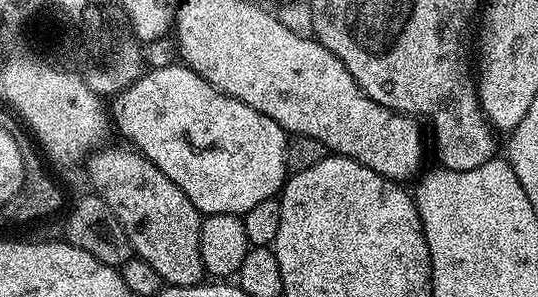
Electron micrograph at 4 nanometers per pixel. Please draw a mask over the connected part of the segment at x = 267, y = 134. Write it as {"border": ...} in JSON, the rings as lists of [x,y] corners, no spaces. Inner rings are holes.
{"border":[[[172,65],[167,68],[148,70],[131,87],[120,91],[114,102],[116,102],[115,111],[113,107],[114,126],[116,123],[119,126],[120,133],[125,138],[132,139],[133,142],[131,143],[134,149],[148,158],[158,169],[161,169],[165,176],[169,177],[170,181],[173,181],[174,185],[180,187],[181,191],[185,193],[185,196],[189,197],[189,200],[192,201],[203,217],[208,215],[237,215],[241,217],[246,211],[253,209],[253,205],[261,205],[261,201],[274,199],[282,192],[284,182],[289,175],[285,165],[288,132],[284,131],[281,125],[277,125],[277,121],[265,117],[265,113],[261,113],[257,109],[253,109],[249,105],[245,105],[241,101],[221,93],[213,85],[209,85],[209,81],[205,81],[200,75],[193,73],[193,69],[189,69],[185,65]]]}

